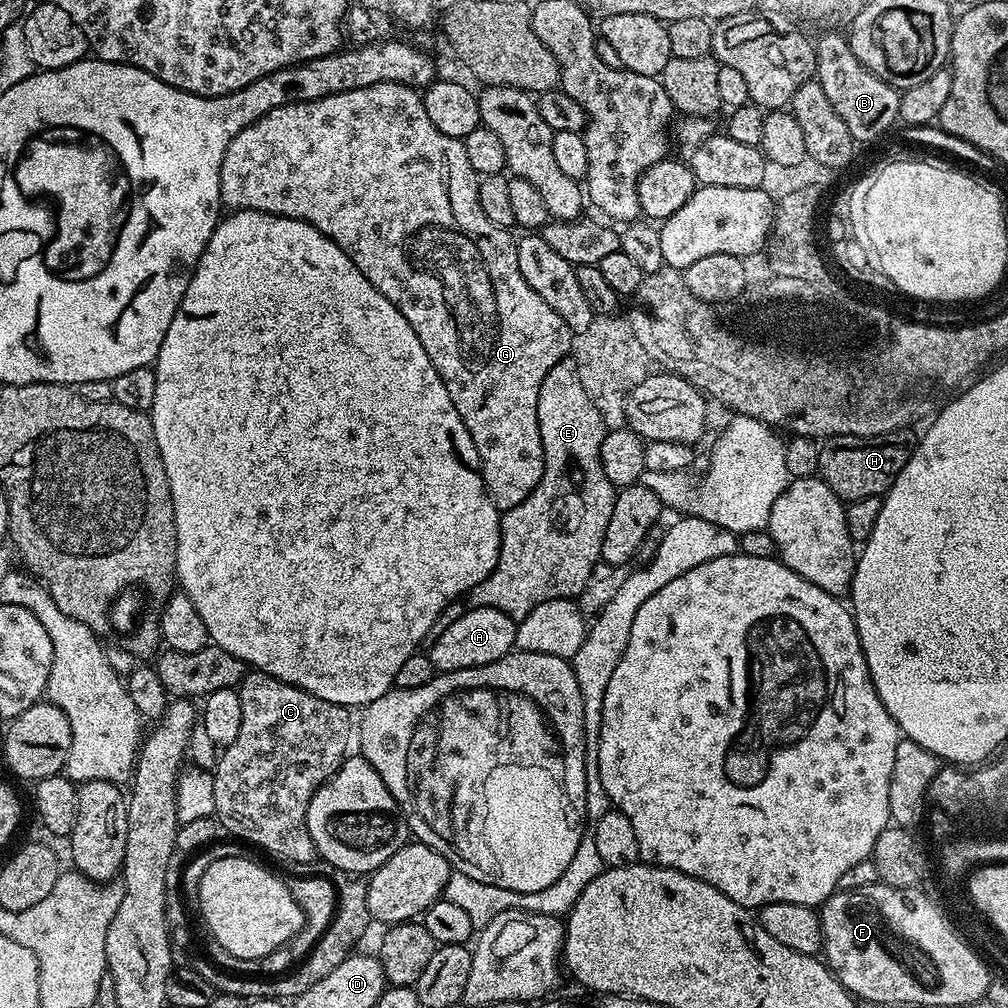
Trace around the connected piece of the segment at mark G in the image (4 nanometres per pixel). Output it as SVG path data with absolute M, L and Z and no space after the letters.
M378 82L374 86L362 86L362 90L346 90L342 94L330 94L326 98L318 98L314 102L283 104L274 110L270 110L270 114L266 114L260 120L255 120L250 126L246 126L246 130L242 130L233 138L226 150L226 158L222 158L220 203L228 210L254 208L257 212L270 212L276 216L289 216L295 220L305 220L310 226L314 226L319 230L322 235L330 237L347 254L350 262L354 262L354 266L358 266L358 270L362 270L364 277L399 310L402 318L406 318L406 322L410 322L410 326L414 326L414 334L418 334L422 346L426 346L426 354L430 354L430 362L434 362L434 370L438 370L438 374L442 378L442 382L446 386L446 390L450 394L450 398L454 402L454 406L458 410L466 430L470 430L470 438L474 438L474 446L480 459L478 466L488 488L489 496L494 501L496 508L501 512L505 512L522 502L526 502L526 498L530 498L530 494L536 489L538 482L542 478L544 455L542 454L542 434L540 433L540 423L538 422L538 390L542 390L542 378L546 378L546 374L550 374L550 370L554 370L557 362L563 360L565 356L571 353L574 334L568 329L566 322L562 322L562 318L558 318L558 314L554 314L554 310L550 310L550 306L546 306L546 302L542 302L542 298L538 298L538 294L534 294L534 290L528 285L526 278L522 278L522 270L518 270L518 254L516 253L516 240L512 236L513 233L509 229L494 226L494 222L490 222L490 218L486 218L486 213L482 211L482 202L478 202L478 186L480 181L481 177L477 176L474 166L470 166L470 162L466 158L464 141L456 140L450 134L442 134L442 130L438 130L438 126L434 126L434 122L430 122L430 118L426 114L423 95L413 85Z

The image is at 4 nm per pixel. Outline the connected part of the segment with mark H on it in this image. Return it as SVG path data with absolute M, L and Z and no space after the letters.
M893 434L876 437L837 436L820 448L818 475L845 502L871 496L883 497L898 478L902 466L910 455L909 445L904 445L903 435Z

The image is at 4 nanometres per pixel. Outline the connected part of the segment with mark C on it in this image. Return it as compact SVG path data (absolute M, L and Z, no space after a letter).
M249 670L244 676L244 681L239 684L238 691L242 702L242 727L238 730L238 738L234 738L234 742L227 745L219 753L216 767L212 772L212 777L214 778L214 806L216 807L214 815L219 827L223 831L225 828L230 835L237 836L240 840L249 840L250 843L257 844L260 848L265 848L270 855L281 856L282 859L289 860L292 864L308 864L311 860L315 861L317 859L314 838L310 838L310 830L308 829L308 807L317 790L338 771L340 763L349 755L348 735L351 732L353 735L354 732L354 716L352 720L351 714L348 713L351 711L343 704L326 702L298 686L290 686L265 672Z

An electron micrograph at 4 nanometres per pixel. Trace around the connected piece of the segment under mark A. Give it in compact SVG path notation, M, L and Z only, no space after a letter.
M469 607L462 618L458 618L458 622L453 622L447 630L442 630L438 642L431 644L426 655L430 662L434 662L437 673L486 666L490 662L498 662L498 658L508 655L516 648L516 627L517 621L502 614L502 610Z

